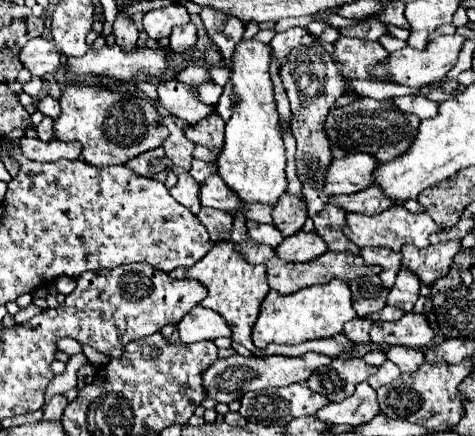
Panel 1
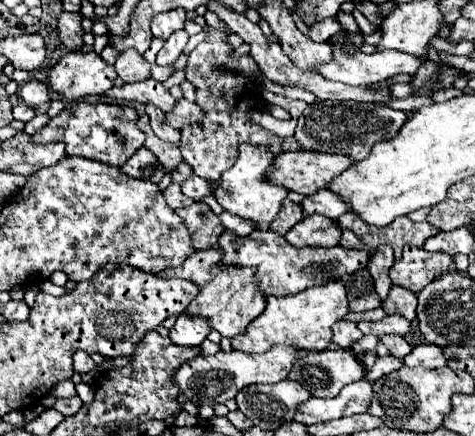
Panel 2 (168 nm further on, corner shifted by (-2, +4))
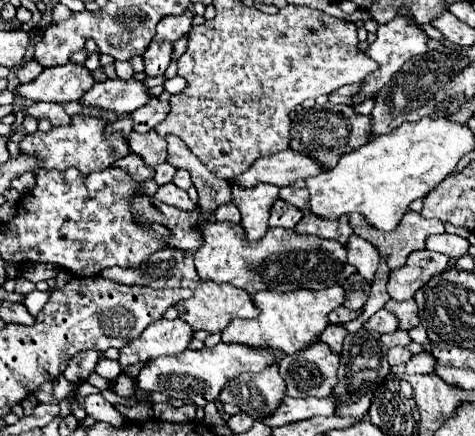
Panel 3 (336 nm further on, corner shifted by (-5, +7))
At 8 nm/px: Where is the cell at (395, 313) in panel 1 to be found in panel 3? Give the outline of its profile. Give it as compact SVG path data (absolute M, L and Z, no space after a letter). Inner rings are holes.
M340 307L340 309L336 309L334 313L330 313L330 323L348 323L348 321L352 321L352 319L356 319L360 313L358 311L350 311L348 307Z

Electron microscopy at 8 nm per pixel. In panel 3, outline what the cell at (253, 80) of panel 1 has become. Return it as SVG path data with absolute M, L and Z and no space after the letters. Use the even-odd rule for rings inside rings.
M232 185L232 203L240 209L242 227L248 241L260 241L268 231L268 217L272 205L280 199L280 187L254 187L244 189Z

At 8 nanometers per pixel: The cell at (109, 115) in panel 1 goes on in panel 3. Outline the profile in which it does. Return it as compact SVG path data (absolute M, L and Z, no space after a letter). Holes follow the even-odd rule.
M72 115L70 125L52 127L48 133L36 131L32 135L26 135L20 141L20 151L30 155L36 153L42 161L42 169L64 171L68 167L78 167L84 175L106 169L108 165L114 165L120 157L126 157L130 153L128 141L124 141L124 133L108 133L104 119L92 115Z

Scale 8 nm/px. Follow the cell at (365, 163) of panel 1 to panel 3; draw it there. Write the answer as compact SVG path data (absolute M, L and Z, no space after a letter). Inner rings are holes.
M286 149L272 157L258 159L246 173L232 179L232 183L242 187L254 187L258 183L274 183L276 187L286 187L296 179L306 179L322 171L324 167L316 165L312 157L304 157L304 153L292 153L292 149Z

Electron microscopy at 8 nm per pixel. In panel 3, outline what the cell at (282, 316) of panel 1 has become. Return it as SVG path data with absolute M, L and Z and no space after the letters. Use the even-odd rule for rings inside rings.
M332 285L322 291L298 289L298 291L260 291L252 297L252 301L260 307L260 317L256 319L234 319L222 331L224 343L242 343L252 347L272 347L284 353L296 353L304 347L320 341L320 333L328 327L328 313L338 309L344 303L344 289L340 285Z

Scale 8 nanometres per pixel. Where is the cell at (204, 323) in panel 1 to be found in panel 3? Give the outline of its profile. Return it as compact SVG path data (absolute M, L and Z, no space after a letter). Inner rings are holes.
M160 319L152 323L138 339L132 339L126 347L120 349L120 365L134 365L146 363L148 359L156 359L160 355L176 355L188 349L194 337L194 329L180 321Z

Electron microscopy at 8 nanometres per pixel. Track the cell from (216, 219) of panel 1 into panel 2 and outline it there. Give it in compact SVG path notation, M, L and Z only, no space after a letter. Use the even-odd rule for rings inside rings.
M193 202L189 208L179 208L175 214L183 220L183 224L189 230L191 246L195 250L207 250L217 244L217 236L225 230L219 218L211 212L209 206L201 202Z

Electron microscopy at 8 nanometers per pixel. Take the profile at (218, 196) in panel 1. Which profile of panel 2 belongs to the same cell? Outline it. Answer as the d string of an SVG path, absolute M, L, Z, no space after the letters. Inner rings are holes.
M191 174L191 178L187 178L187 180L181 184L181 190L183 190L185 196L189 196L189 198L193 198L193 200L201 200L203 196L213 194L209 182L207 182L205 178L201 178L201 176L195 176L195 174Z

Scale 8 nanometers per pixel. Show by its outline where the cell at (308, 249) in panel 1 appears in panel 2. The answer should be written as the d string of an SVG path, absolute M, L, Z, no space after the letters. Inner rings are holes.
M313 214L313 216L305 216L299 224L295 224L295 228L285 234L285 238L289 240L289 244L297 248L305 248L305 246L331 248L339 244L341 234L343 230L333 220L321 214Z

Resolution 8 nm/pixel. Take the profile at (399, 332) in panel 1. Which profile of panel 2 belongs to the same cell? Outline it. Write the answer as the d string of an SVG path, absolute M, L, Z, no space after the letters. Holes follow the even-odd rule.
M385 316L379 322L359 322L357 326L363 334L375 334L375 336L383 336L383 334L407 336L409 334L409 320L405 320L403 316Z

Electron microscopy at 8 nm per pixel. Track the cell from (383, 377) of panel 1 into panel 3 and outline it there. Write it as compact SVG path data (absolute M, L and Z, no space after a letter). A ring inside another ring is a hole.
M392 347L388 351L388 363L394 367L394 365L400 365L400 363L406 363L408 359L412 357L412 353L406 349L406 347Z

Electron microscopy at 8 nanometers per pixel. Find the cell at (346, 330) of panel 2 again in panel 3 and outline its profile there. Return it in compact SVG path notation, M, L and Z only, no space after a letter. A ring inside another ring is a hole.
M328 325L326 331L320 335L320 341L324 341L326 345L330 345L330 349L334 353L340 353L342 351L342 341L346 337L346 329L342 325Z

